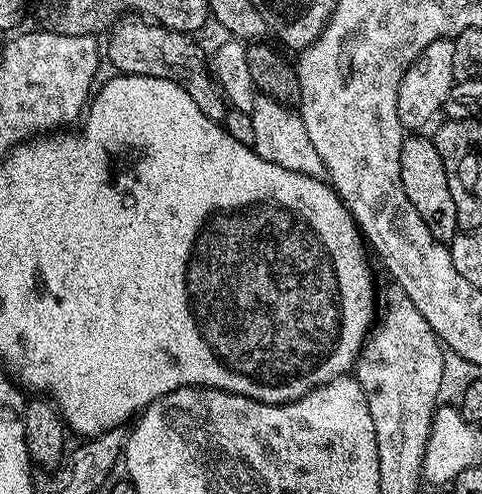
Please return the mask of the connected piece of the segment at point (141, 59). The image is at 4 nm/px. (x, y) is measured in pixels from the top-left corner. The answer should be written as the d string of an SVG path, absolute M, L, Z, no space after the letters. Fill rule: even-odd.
M123 17L110 28L111 40L105 43L105 55L111 58L116 72L125 75L148 75L171 79L179 83L197 101L197 109L205 117L223 121L229 110L228 104L221 98L217 84L209 70L208 60L203 59L203 51L195 47L190 34L174 31L143 17ZM120 22L120 23L119 23ZM119 23L119 24L118 24Z

